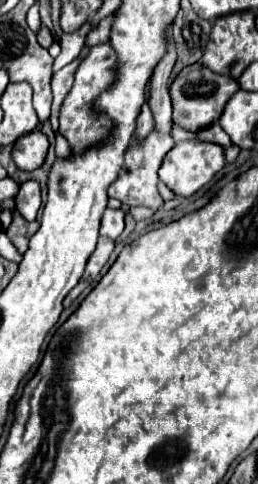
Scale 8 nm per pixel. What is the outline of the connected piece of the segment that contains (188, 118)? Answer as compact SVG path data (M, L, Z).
M193 64L193 66L185 66L181 70L181 74L173 80L171 84L171 100L173 100L173 122L179 124L181 128L189 130L189 132L197 132L201 128L207 128L211 124L215 124L221 118L221 112L225 108L225 104L229 102L229 98L239 90L239 84L235 78L231 76L223 76L223 74L215 74L209 68L205 68L203 64Z

